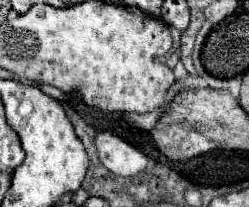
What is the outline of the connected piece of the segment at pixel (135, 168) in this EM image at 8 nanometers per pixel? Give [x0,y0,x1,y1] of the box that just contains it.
[95,130,149,176]

